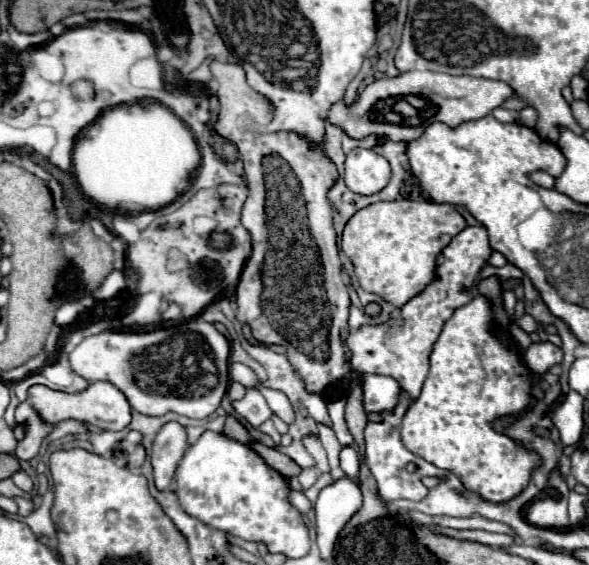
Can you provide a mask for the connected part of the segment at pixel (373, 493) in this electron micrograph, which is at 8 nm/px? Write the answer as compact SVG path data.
M361 464L361 474L359 474L359 480L361 480L361 490L363 490L363 506L359 508L359 512L349 520L349 524L343 528L341 536L347 536L353 528L357 526L363 526L375 518L381 518L385 516L385 504L379 500L377 496L377 488L375 488L375 478L371 476L369 468L365 464Z

